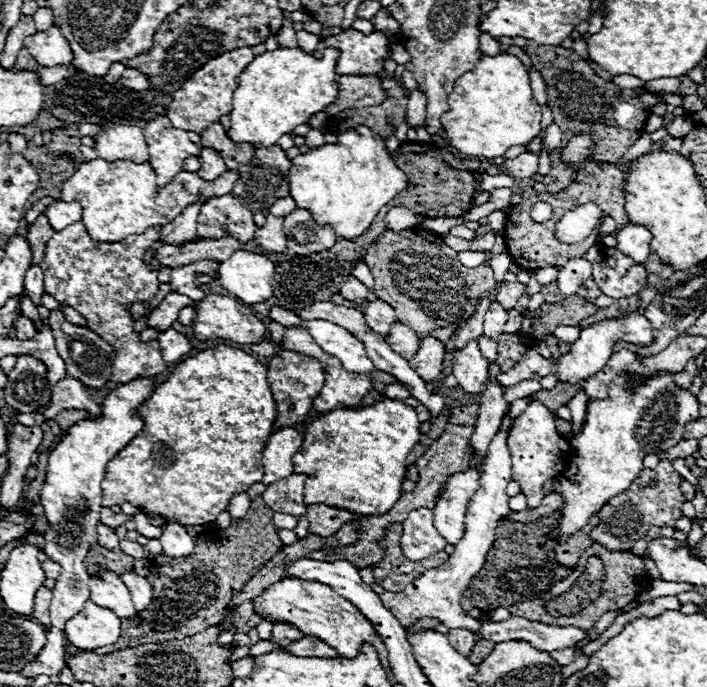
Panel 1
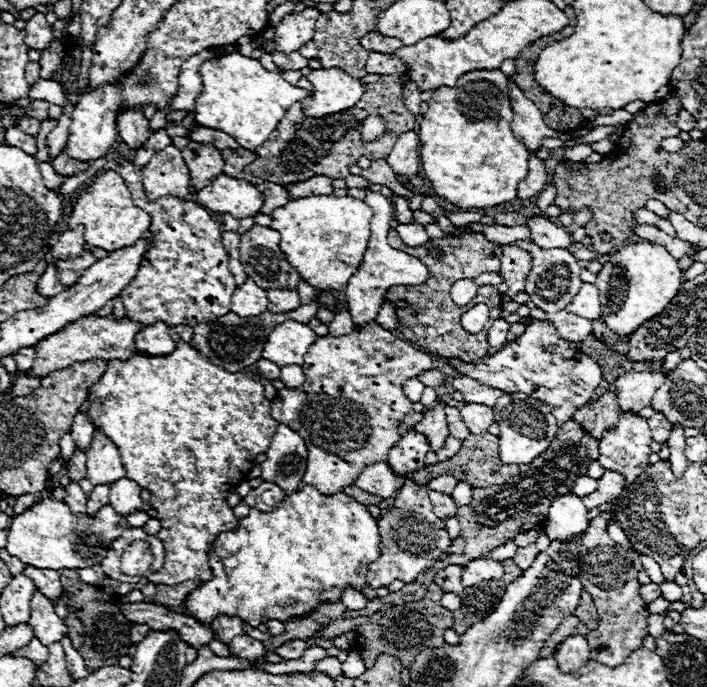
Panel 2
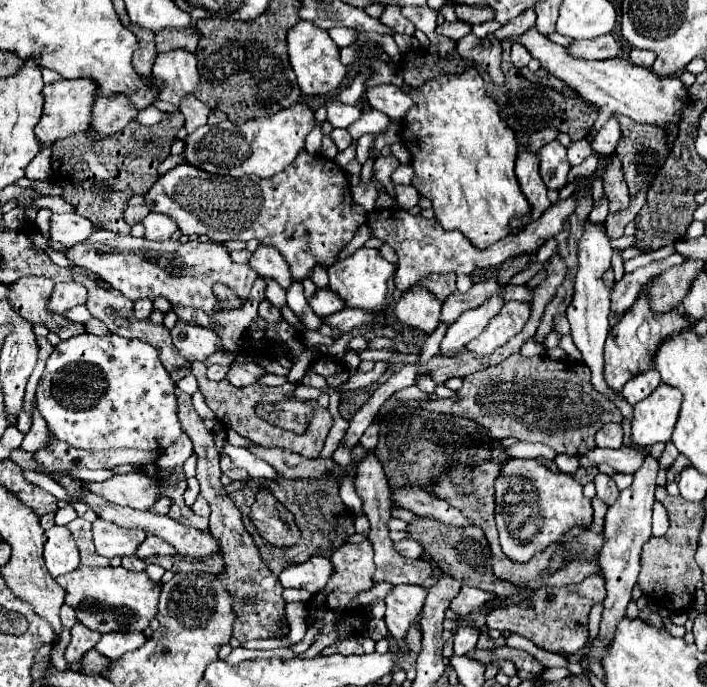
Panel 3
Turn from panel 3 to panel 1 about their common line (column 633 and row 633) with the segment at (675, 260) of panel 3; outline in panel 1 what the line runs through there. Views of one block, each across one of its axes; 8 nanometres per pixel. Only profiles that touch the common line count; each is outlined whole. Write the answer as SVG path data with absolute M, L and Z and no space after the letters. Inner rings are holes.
M278 622L278 624L274 624L274 630L272 630L272 638L270 638L270 640L274 640L274 642L286 646L286 644L292 644L292 642L300 640L302 636L304 636L304 634L302 634L296 626Z

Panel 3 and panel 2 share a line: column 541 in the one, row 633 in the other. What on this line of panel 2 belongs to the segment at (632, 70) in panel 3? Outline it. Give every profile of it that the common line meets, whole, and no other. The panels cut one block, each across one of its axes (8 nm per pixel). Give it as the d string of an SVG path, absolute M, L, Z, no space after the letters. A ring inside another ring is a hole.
M38 590L32 596L32 616L28 622L34 630L34 638L38 638L44 646L60 642L60 638L68 632L64 620L56 616L54 604Z

